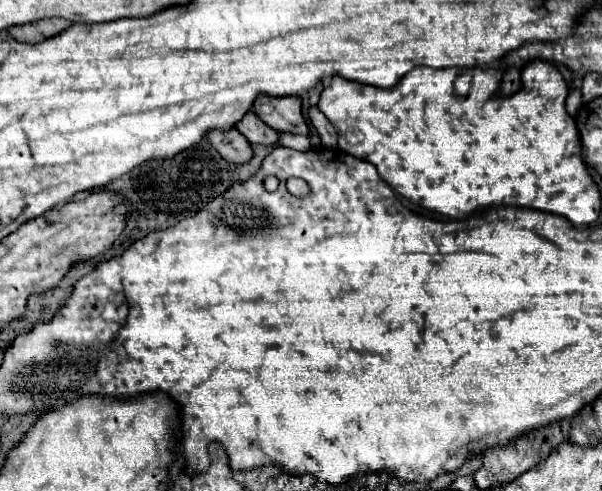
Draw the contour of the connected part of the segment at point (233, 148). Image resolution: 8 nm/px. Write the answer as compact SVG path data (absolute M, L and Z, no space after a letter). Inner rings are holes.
M234 127L228 131L212 129L206 137L212 143L212 147L230 163L246 163L252 157L248 139L242 133L238 133Z

